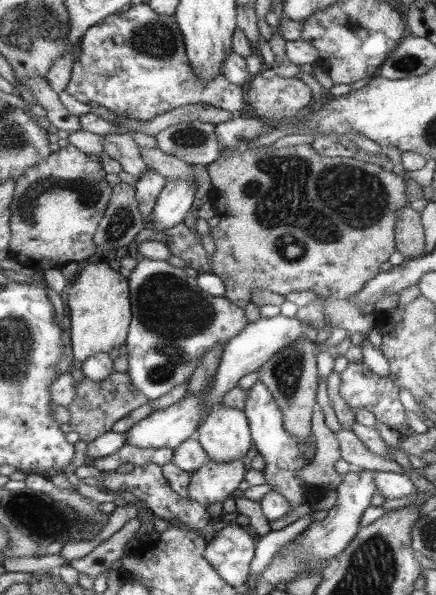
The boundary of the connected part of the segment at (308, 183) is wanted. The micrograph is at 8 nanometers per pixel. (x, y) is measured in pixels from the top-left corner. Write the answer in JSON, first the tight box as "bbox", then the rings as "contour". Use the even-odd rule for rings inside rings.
{"bbox":[165,144,410,308],"contour":[[[250,144],[237,147],[236,149],[230,147],[237,154],[220,155],[216,161],[206,166],[213,187],[212,201],[218,209],[216,215],[222,218],[219,224],[212,229],[216,253],[210,259],[200,259],[201,239],[196,234],[196,228],[190,229],[190,227],[186,227],[182,223],[165,231],[168,249],[170,249],[172,255],[182,259],[188,268],[195,269],[199,274],[214,273],[216,277],[220,277],[226,287],[224,297],[241,308],[251,303],[252,293],[258,289],[269,290],[284,297],[290,292],[311,291],[320,296],[320,298],[324,298],[324,300],[349,300],[356,296],[356,293],[363,291],[367,287],[368,282],[378,276],[380,265],[386,263],[390,259],[390,255],[393,255],[398,250],[398,243],[395,241],[398,213],[405,205],[410,205],[404,178],[392,172],[391,168],[366,162],[359,157],[322,157],[319,153],[316,153],[316,150],[310,144],[265,149],[262,152],[257,152],[257,148]]]}

